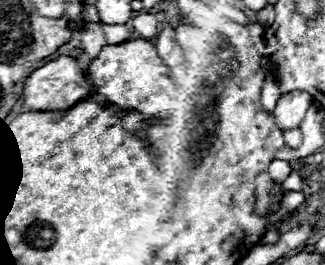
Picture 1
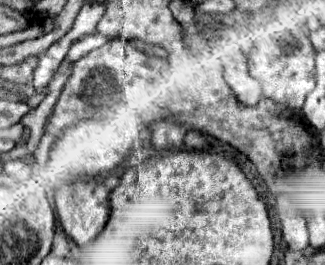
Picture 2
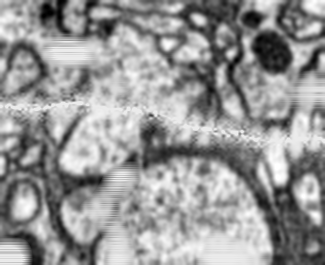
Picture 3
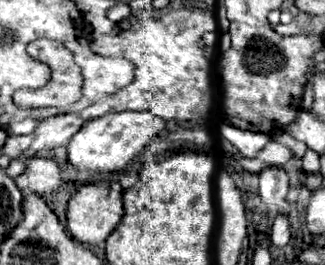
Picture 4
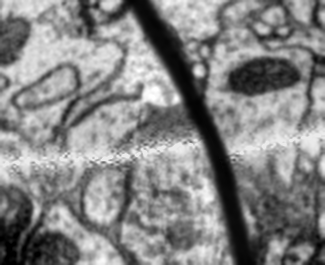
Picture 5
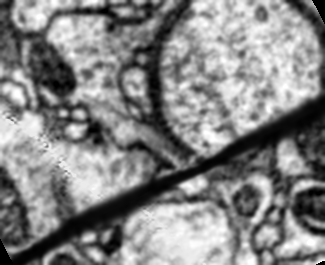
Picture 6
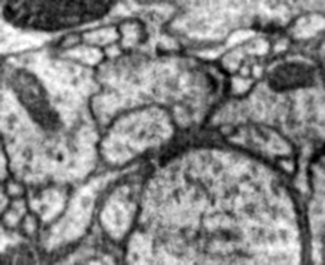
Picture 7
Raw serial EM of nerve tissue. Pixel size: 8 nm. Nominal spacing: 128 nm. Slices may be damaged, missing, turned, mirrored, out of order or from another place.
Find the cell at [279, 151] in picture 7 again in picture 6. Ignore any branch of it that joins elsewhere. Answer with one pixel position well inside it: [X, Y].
[135, 81]

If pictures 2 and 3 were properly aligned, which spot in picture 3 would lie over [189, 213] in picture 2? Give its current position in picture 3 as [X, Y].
[189, 220]

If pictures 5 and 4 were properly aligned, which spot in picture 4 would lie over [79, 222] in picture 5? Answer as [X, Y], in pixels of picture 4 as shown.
[71, 235]

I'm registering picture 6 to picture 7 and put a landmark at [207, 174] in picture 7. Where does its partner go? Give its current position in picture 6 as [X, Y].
[182, 111]

